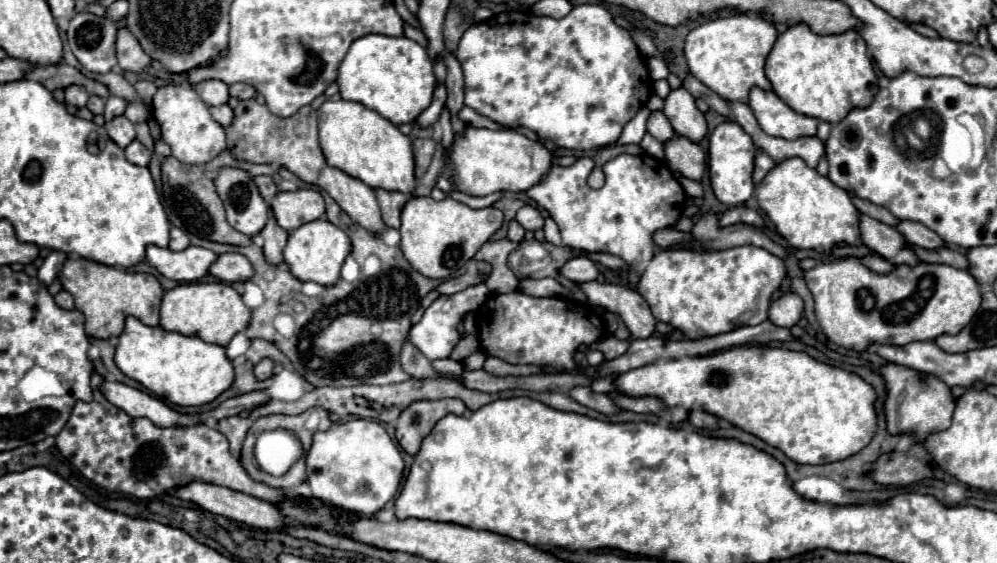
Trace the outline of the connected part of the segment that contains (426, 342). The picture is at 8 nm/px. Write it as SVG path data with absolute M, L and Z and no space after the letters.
M477 284L477 286L469 286L457 294L451 294L451 296L439 296L423 314L423 318L413 324L411 332L409 332L409 342L413 346L419 348L419 352L423 356L427 356L429 360L441 360L441 358L449 358L451 350L455 348L455 344L459 342L461 334L457 330L457 324L459 320L471 312L471 310L477 310L489 296L489 288L485 284Z

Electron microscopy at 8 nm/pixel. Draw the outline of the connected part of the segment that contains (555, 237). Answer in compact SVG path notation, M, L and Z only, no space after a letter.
M547 218L545 220L545 240L549 242L549 244L561 244L561 234L559 234L559 228L557 228L557 224L551 220L551 218Z

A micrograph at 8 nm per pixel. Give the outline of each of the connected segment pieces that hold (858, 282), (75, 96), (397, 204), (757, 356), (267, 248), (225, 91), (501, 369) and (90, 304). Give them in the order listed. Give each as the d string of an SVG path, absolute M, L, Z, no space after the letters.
M857 258L835 260L819 264L803 274L807 288L815 298L815 314L823 334L843 348L853 348L863 352L869 344L893 344L903 346L917 340L935 340L941 334L957 334L965 328L981 306L979 284L967 270L957 270L945 264L925 264L919 266L897 266L891 274L875 274L867 270Z
M69 86L65 88L65 104L71 104L71 106L77 106L77 108L83 108L89 100L89 94L83 86Z
M377 190L377 202L381 206L381 214L383 220L389 228L399 228L399 216L403 206L407 204L407 200L411 198L411 194L401 194L401 192L387 192L387 190Z
M735 346L735 348L723 350L723 352L717 352L717 354L711 354L711 356L693 356L693 358L691 356L685 356L685 358L677 358L677 360L659 360L659 362L653 362L653 364L647 364L647 366L635 368L635 370L629 370L625 374L619 374L615 378L615 388L617 388L617 392L625 392L625 396L657 396L657 398L665 400L665 404L681 406L685 410L695 410L699 406L699 410L705 410L709 414L715 414L715 416L731 422L733 426L737 426L741 430L745 430L745 432L761 438L769 446L779 448L781 452L785 452L787 458L791 458L797 464L829 464L829 462L845 460L845 458L857 454L859 450L863 450L871 442L871 438L875 436L875 430L877 430L877 414L875 414L875 408L873 408L875 390L865 380L861 380L857 374L851 374L851 372L845 372L841 368L835 368L835 366L823 364L819 360L813 360L805 352L793 352L793 350L785 350L785 348Z
M269 216L265 228L261 230L261 236L265 240L265 246L263 246L265 260L269 260L269 264L275 264L275 266L281 264L283 262L283 248L287 244L289 232L283 230L273 216Z
M205 80L193 86L207 106L221 106L229 100L229 86L221 80Z
M489 356L485 360L485 366L483 366L485 372L493 372L495 376L529 376L529 374L539 374L543 372L541 368L537 366L513 366L501 358L495 358L495 356Z
M67 258L59 276L63 290L71 292L75 298L75 308L85 316L85 332L91 338L111 338L123 332L123 322L127 316L135 316L147 326L159 324L159 304L163 298L163 288L153 274L139 274L103 266L85 258Z

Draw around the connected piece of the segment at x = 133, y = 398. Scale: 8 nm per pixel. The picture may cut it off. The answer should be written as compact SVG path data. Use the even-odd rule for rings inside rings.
M105 380L99 390L103 392L103 396L115 404L117 408L125 410L129 416L133 418L149 418L151 422L155 422L157 426L161 428L167 428L167 426L187 426L187 424L195 424L195 420L191 420L189 416L185 414L179 414L175 410L171 410L163 400L143 392L143 390L137 390L137 388L131 388L123 382L109 382Z

